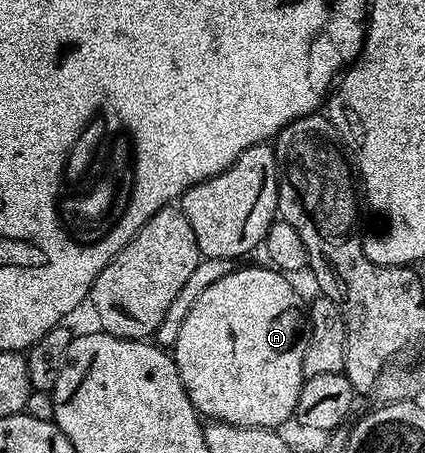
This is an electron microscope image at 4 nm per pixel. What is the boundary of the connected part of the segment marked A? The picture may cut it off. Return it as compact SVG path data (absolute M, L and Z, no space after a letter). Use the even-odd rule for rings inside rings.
M238 266L227 277L215 281L215 285L208 287L204 291L203 297L199 297L199 301L195 301L195 305L191 305L191 313L187 313L187 317L183 321L183 329L179 329L179 337L171 348L171 354L177 363L179 377L183 381L185 391L188 393L193 406L197 408L202 416L208 417L210 415L208 417L210 420L239 425L240 427L277 429L280 428L280 423L285 423L288 419L292 420L294 418L297 402L299 401L299 393L301 392L301 384L307 378L303 373L303 357L309 344L309 320L307 318L306 304L304 302L301 304L301 299L297 296L296 289L285 280L288 278L272 266L264 266Z

